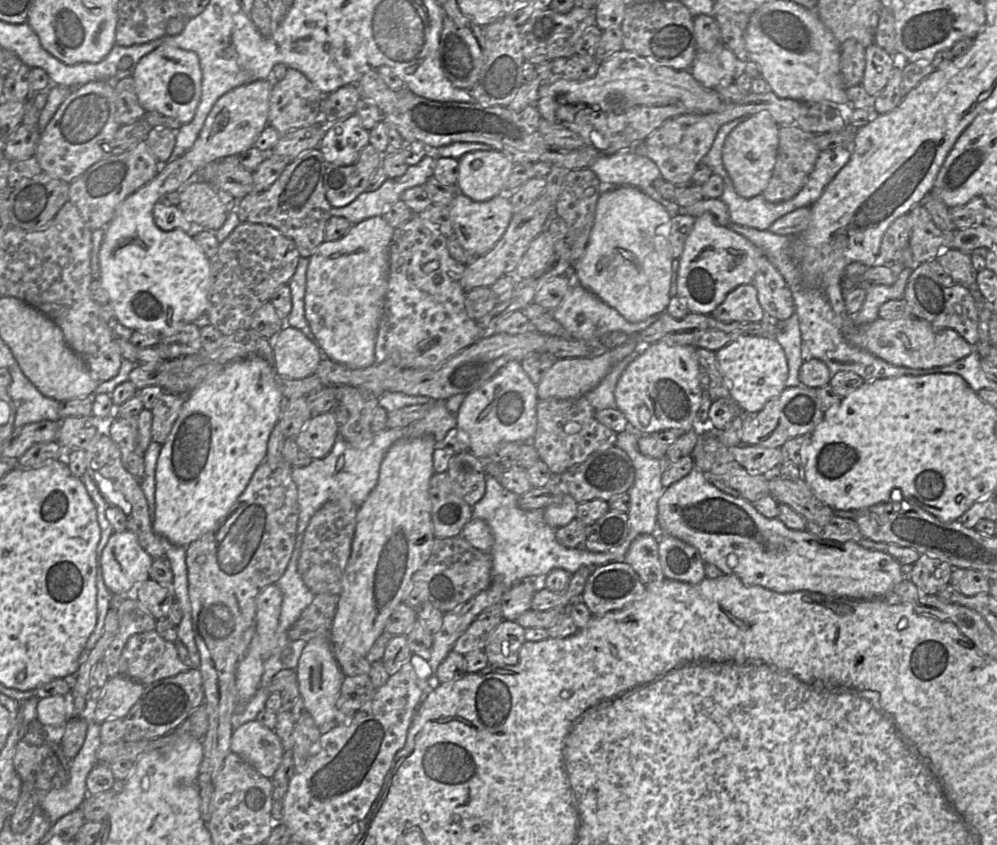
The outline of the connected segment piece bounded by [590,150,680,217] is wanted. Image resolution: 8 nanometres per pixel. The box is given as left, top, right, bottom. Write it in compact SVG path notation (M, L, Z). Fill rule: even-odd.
M633 150L619 151L613 155L601 155L590 167L603 187L630 185L639 188L655 201L661 203L671 217L679 214L680 206L673 200L663 198L653 187L653 182L661 177L660 170L653 160L645 155L636 154Z

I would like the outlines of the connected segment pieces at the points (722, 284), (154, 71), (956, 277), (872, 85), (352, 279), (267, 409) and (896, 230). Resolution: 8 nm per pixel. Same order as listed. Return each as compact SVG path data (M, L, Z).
M710 213L696 217L680 257L677 296L689 312L710 315L736 287L753 283L763 251L728 226L717 224Z
M160 45L139 60L132 79L139 104L145 112L158 112L177 120L181 125L193 119L201 96L201 69L199 59L194 52L171 45Z
M949 249L941 252L936 261L952 277L954 283L961 284L968 288L977 282L977 273L973 267L971 256L958 249Z
M872 44L865 48L865 60L861 85L869 95L876 97L885 88L894 69L893 56L880 46Z
M382 216L352 225L348 233L335 241L324 241L309 258L305 292L305 316L323 355L352 369L373 366L375 344L383 316L389 279L389 248L394 228Z
M258 356L249 357L224 365L221 371L213 377L206 379L189 393L172 430L166 438L166 441L162 444L156 464L155 516L153 518L152 529L159 538L165 538L174 545L187 547L190 543L211 530L215 524L228 513L238 497L245 490L257 467L266 459L270 434L275 425L279 422L284 409L285 398L278 388L275 375L276 372L274 367L266 360Z
M904 214L894 220L883 235L875 266L889 265L895 255L909 246L909 216Z

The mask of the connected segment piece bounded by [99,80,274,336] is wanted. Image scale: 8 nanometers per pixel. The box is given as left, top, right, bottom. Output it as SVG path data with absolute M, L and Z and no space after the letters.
M256 80L251 83L247 83L236 87L229 92L222 95L213 105L212 109L208 113L203 127L194 142L194 144L184 152L180 157L174 161L168 161L164 169L160 170L153 180L139 188L136 192L129 195L123 200L115 210L114 217L107 224L105 228L104 238L99 251L99 262L100 262L100 282L102 287L107 291L109 295L109 303L114 308L118 321L124 326L135 330L155 330L158 331L162 336L170 336L180 331L182 327L188 323L192 323L202 314L207 314L207 308L209 304L209 292L211 288L211 260L206 257L201 247L196 243L194 238L187 234L182 229L173 229L171 231L161 230L154 222L153 219L153 208L154 205L162 201L162 198L169 192L176 191L193 173L199 171L208 163L222 159L228 156L238 156L240 153L253 147L256 139L259 137L264 128L268 124L268 113L269 113L269 96L272 90L274 82L267 80Z

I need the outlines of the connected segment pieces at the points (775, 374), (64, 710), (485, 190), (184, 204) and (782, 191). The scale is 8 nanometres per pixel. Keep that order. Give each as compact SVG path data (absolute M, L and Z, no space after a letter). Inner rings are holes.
M741 335L716 351L720 369L729 383L730 398L746 414L761 411L765 404L777 398L786 388L788 362L775 338Z
M71 690L66 695L41 698L37 705L36 720L44 726L63 728L73 717Z
M494 149L467 153L459 160L458 190L475 202L504 194L513 165Z
M206 182L191 183L180 192L180 202L177 207L181 209L188 221L197 223L205 230L217 231L223 226L228 216L226 207L218 198L218 190L220 189L216 189L212 184Z
M780 126L777 161L772 177L762 193L772 203L784 202L796 196L814 169L820 150L814 143L815 134L798 127Z

